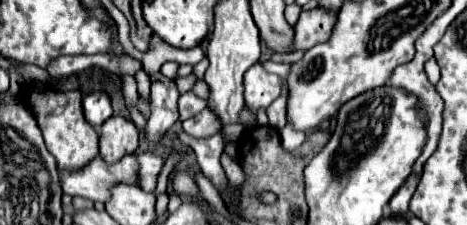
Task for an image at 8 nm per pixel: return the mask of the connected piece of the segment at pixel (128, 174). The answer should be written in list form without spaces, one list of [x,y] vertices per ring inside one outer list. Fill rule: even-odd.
[[[128,154],[116,164],[106,164],[98,156],[82,170],[62,174],[64,194],[82,196],[92,202],[108,202],[110,188],[116,184],[138,184],[136,154]]]

